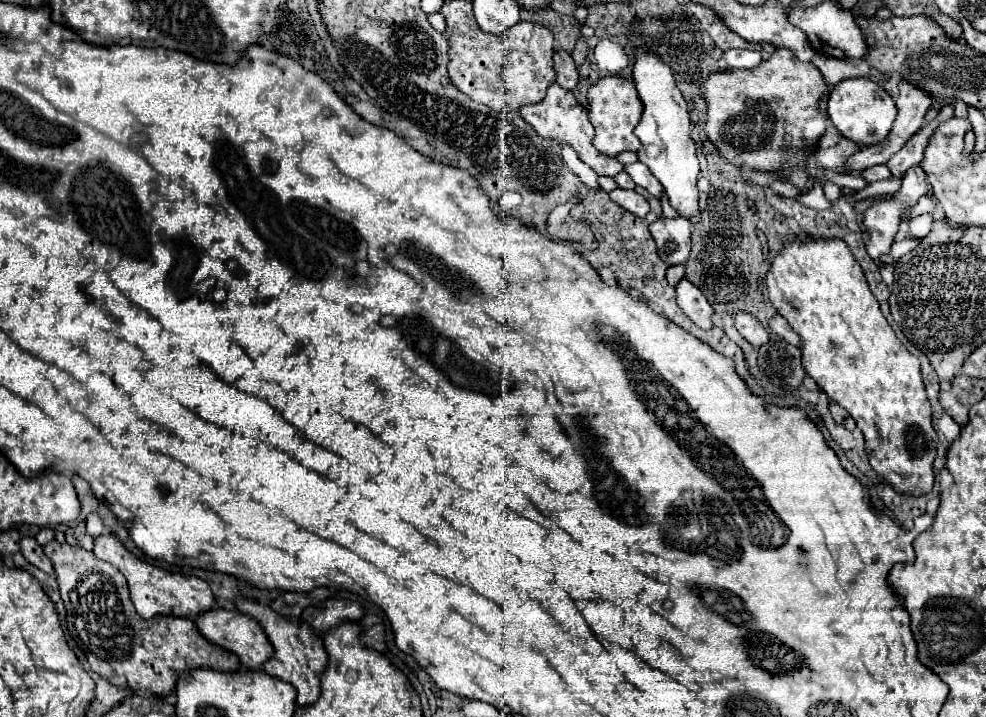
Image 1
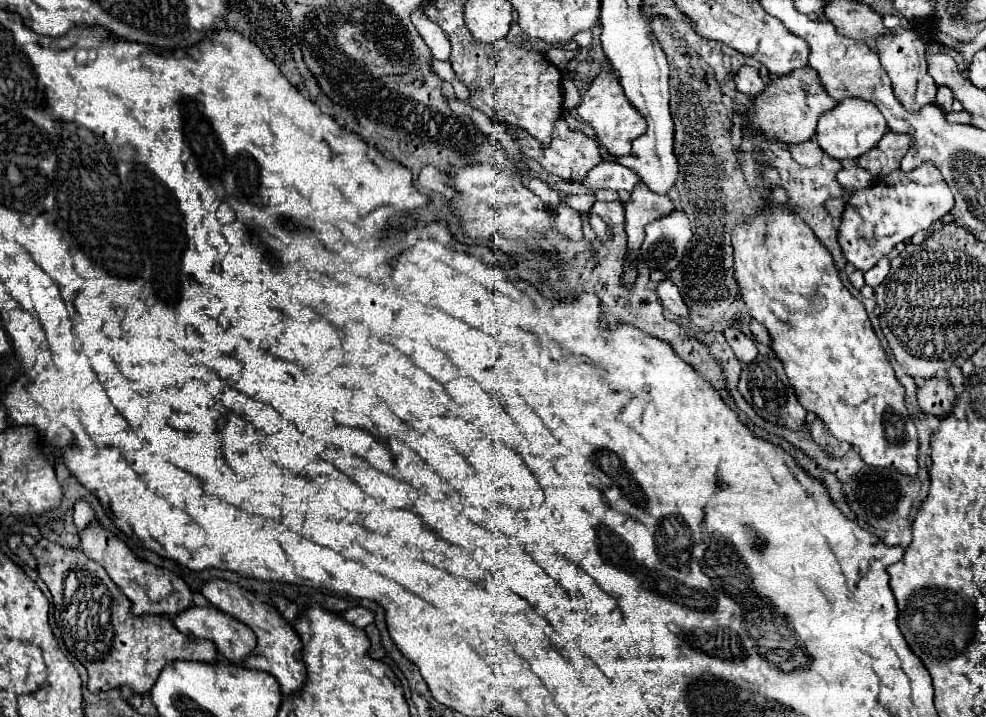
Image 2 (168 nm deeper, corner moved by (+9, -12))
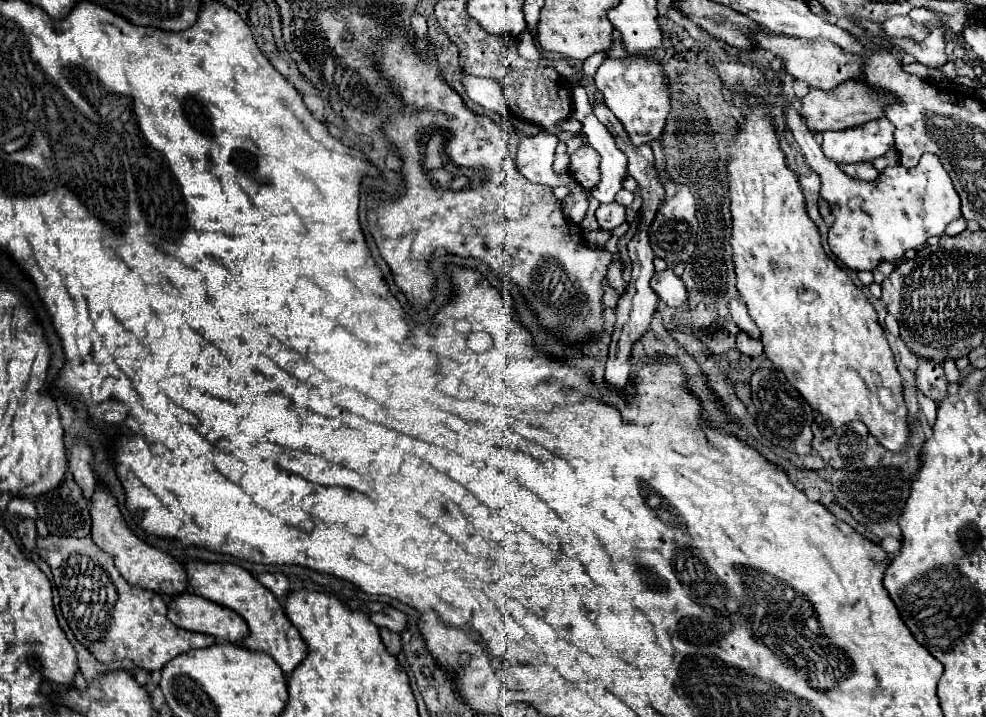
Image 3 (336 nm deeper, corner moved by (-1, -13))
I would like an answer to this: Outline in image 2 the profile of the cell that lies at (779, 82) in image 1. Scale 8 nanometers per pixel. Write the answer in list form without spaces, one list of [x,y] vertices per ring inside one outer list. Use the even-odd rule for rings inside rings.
[[[808,66],[802,70],[796,70],[794,74],[782,76],[772,80],[766,90],[758,96],[758,100],[752,102],[752,108],[746,116],[750,116],[752,126],[762,126],[770,138],[778,138],[780,142],[806,142],[816,134],[818,118],[836,108],[836,100],[828,96],[826,88],[822,86],[818,74]]]

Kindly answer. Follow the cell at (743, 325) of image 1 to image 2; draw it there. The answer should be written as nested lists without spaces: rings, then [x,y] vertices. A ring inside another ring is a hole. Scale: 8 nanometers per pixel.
[[[726,328],[724,338],[726,338],[726,342],[730,344],[730,348],[734,350],[734,354],[736,354],[736,358],[740,362],[750,362],[750,360],[754,360],[758,356],[756,342],[752,338],[748,338],[746,334],[742,334],[740,330]]]

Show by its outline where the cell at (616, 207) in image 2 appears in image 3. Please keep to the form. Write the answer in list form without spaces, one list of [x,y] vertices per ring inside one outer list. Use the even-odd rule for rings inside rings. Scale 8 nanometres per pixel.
[[[608,203],[608,205],[600,205],[596,209],[596,219],[600,223],[602,229],[610,231],[616,225],[622,225],[626,221],[626,207],[618,205],[618,203]]]

